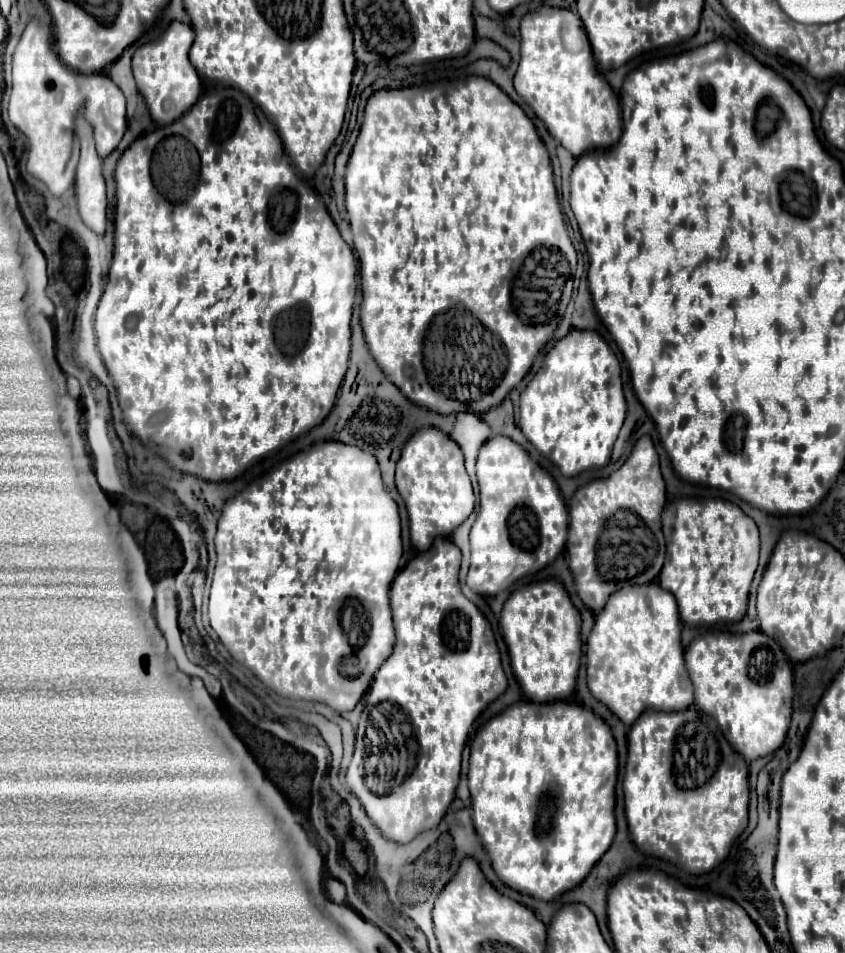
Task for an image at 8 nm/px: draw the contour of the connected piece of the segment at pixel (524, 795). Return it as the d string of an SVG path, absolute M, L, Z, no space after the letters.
M520 700L520 702L514 702L512 706L508 706L504 712L500 712L492 720L488 720L488 724L472 740L468 786L470 786L470 794L472 794L472 820L474 820L476 832L482 840L482 846L486 848L486 852L492 860L492 868L496 870L498 878L506 886L510 886L522 894L540 898L540 900L554 900L562 892L568 892L574 886L578 886L588 876L592 866L600 860L600 856L610 848L610 844L614 840L614 834L616 834L616 818L614 818L616 778L618 778L618 748L616 748L612 730L594 710L590 710L582 704L574 704L574 702L532 704L528 700Z

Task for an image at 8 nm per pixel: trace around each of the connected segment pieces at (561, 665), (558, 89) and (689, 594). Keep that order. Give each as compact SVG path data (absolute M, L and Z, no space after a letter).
M550 578L512 591L504 602L500 626L508 644L512 670L528 700L552 702L572 696L580 668L582 618L560 580Z
M542 6L536 12L528 12L520 20L520 36L522 36L522 48L520 48L522 58L514 76L514 88L520 94L520 98L534 110L534 114L546 124L548 132L576 158L586 150L614 146L622 134L620 102L616 94L612 102L612 88L608 86L604 76L600 76L596 70L592 48L588 44L588 36L584 32L580 16L570 8Z
M680 498L666 506L662 514L662 532L666 538L666 562L658 576L658 582L664 590L672 592L678 602L680 618L684 624L712 624L720 620L738 622L746 614L750 584L758 566L760 538L758 526L750 516L746 516L736 504L712 500L712 502L696 502L692 498Z

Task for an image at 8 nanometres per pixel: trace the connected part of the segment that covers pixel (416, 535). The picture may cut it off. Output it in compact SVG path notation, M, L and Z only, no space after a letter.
M434 426L416 430L396 464L396 488L410 514L412 544L424 552L436 536L450 536L474 510L474 492L456 442Z

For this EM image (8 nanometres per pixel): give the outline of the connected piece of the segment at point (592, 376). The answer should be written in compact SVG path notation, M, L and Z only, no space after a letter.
M572 330L544 356L544 368L520 394L520 428L564 476L610 462L612 446L626 416L620 364L610 346L594 332Z

